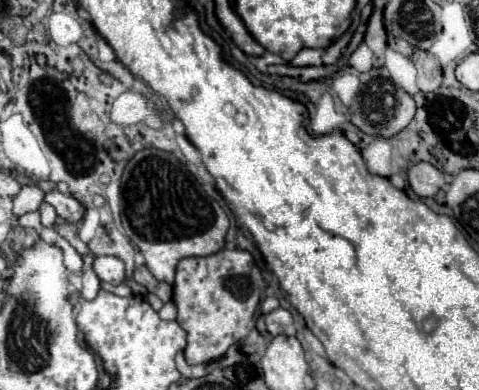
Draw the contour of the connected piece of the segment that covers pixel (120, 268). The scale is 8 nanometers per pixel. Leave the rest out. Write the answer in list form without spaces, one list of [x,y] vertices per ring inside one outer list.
[[[96,256],[92,268],[94,268],[96,276],[102,282],[120,284],[124,280],[124,262],[120,258],[114,258],[114,256]]]

